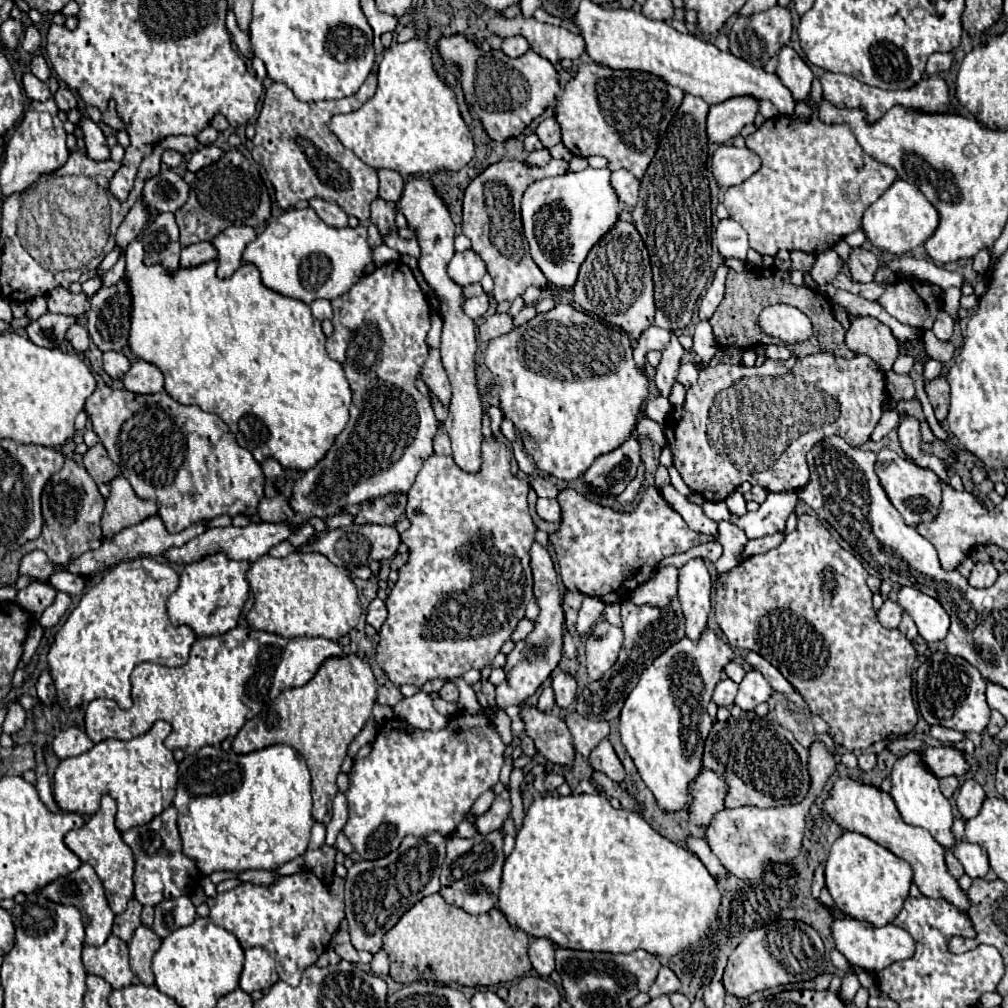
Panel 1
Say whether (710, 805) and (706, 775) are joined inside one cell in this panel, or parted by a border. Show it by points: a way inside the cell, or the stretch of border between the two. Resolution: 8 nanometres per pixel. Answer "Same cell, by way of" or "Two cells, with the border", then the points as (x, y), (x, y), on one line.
Same cell, by way of (705, 790)

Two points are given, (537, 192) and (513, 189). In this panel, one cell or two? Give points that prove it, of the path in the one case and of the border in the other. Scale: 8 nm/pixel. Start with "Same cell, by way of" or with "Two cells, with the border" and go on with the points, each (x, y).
Two cells, with the border (542, 272), (537, 264), (533, 262), (533, 258), (531, 258), (523, 232), (521, 220), (523, 194), (533, 182), (543, 178), (562, 176), (569, 171)

